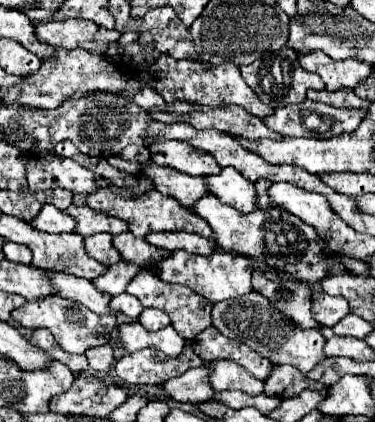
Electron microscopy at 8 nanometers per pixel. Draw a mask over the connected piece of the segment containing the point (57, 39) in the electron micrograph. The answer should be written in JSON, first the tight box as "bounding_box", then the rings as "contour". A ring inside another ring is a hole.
{"bounding_box":[34,20,122,54],"contour":[[[90,20],[34,22],[34,28],[40,42],[46,42],[50,46],[60,46],[66,50],[84,48],[96,54],[104,54],[106,46],[122,36],[122,32],[106,30]]]}

